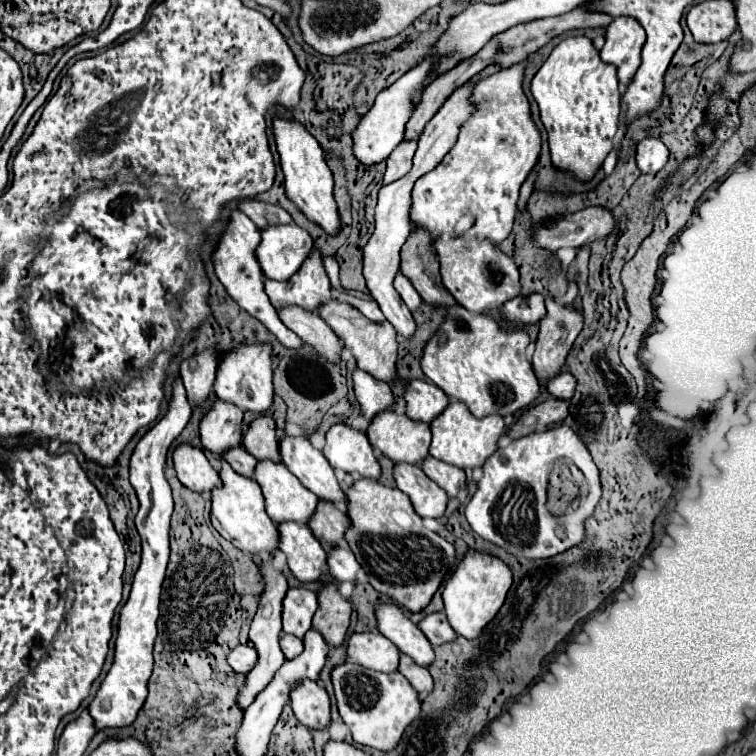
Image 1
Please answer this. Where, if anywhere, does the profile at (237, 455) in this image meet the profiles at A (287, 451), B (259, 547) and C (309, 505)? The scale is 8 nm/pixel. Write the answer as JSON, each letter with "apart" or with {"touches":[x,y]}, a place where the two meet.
{"A":"apart","B":{"touches":[236,471]},"C":{"touches":[253,469]}}

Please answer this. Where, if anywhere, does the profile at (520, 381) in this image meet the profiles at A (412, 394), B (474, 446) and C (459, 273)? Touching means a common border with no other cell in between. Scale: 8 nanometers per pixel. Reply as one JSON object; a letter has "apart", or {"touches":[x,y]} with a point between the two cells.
{"A":{"touches":[438,387]},"B":{"touches":[472,413]},"C":{"touches":[469,309]}}

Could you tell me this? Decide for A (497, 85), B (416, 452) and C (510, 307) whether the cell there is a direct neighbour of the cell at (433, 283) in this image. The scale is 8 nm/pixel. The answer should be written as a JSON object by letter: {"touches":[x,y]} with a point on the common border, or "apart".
{"A":{"touches":[428,233]},"B":"apart","C":"apart"}

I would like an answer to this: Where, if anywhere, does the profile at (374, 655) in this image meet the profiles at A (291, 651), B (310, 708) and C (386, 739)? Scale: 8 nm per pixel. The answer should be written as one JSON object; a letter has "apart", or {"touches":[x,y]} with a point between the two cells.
{"A":"apart","B":"apart","C":{"touches":[370,668]}}

